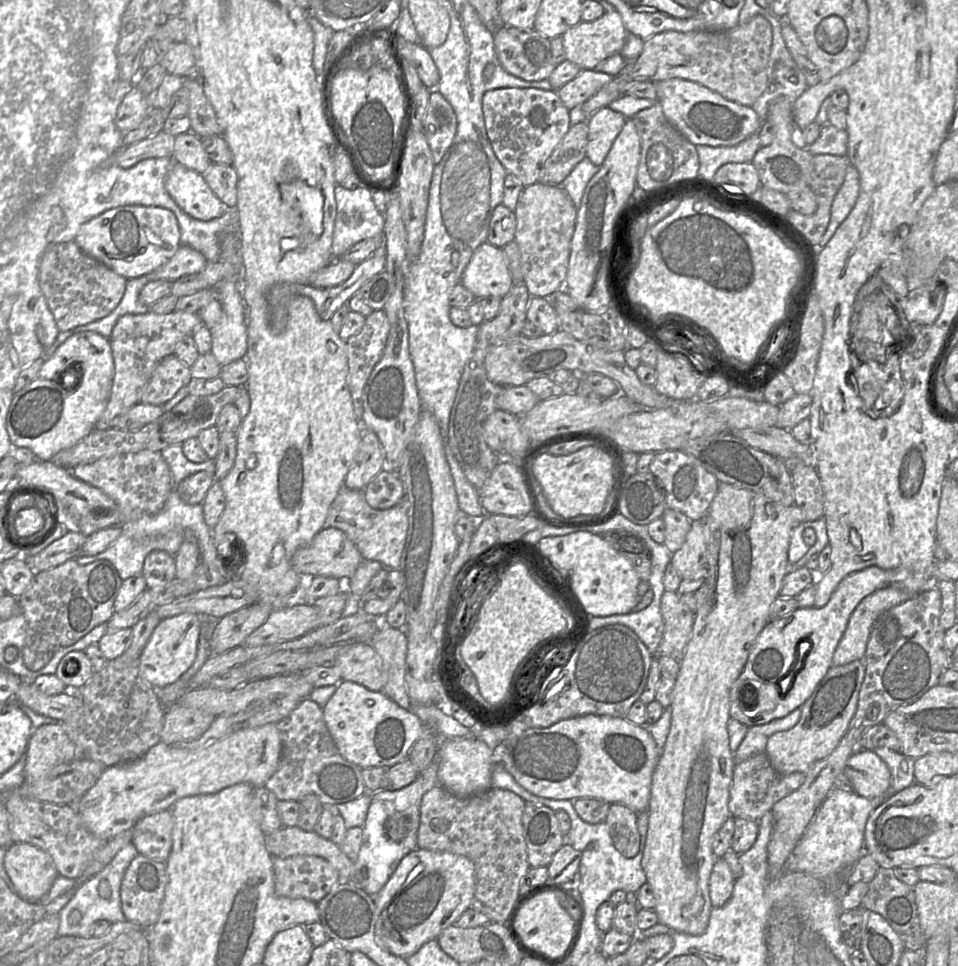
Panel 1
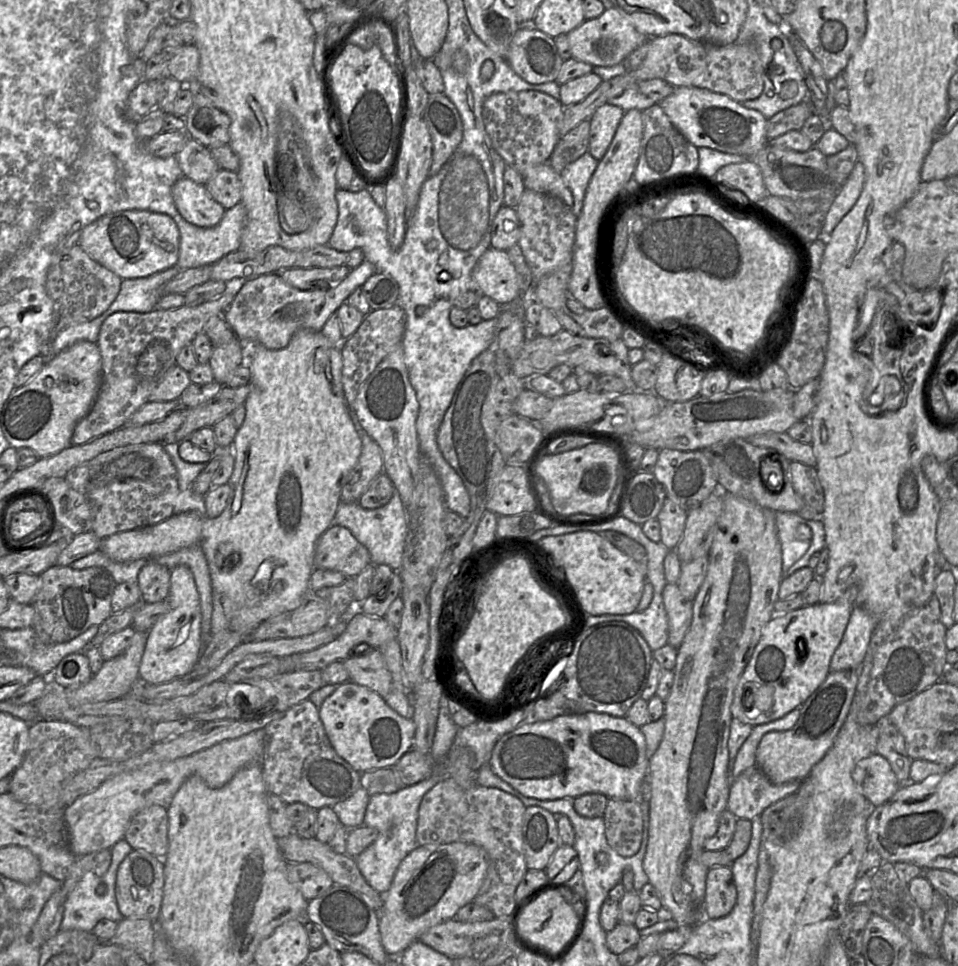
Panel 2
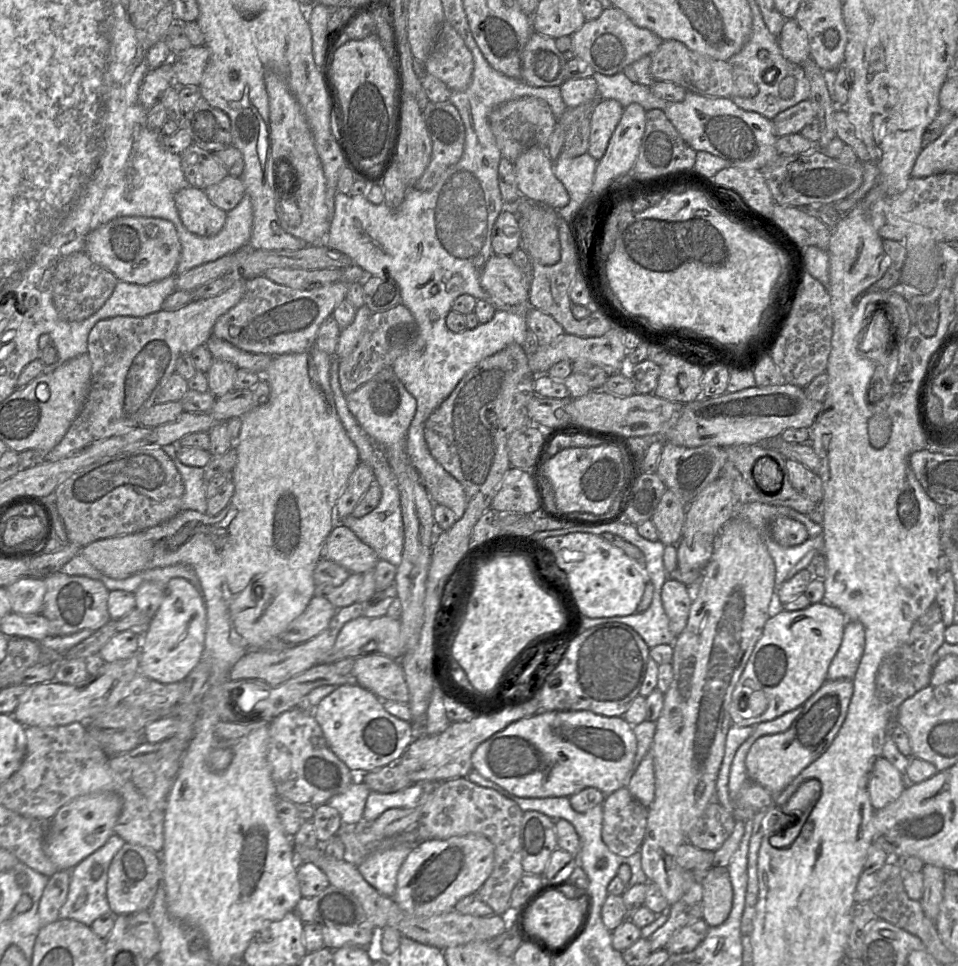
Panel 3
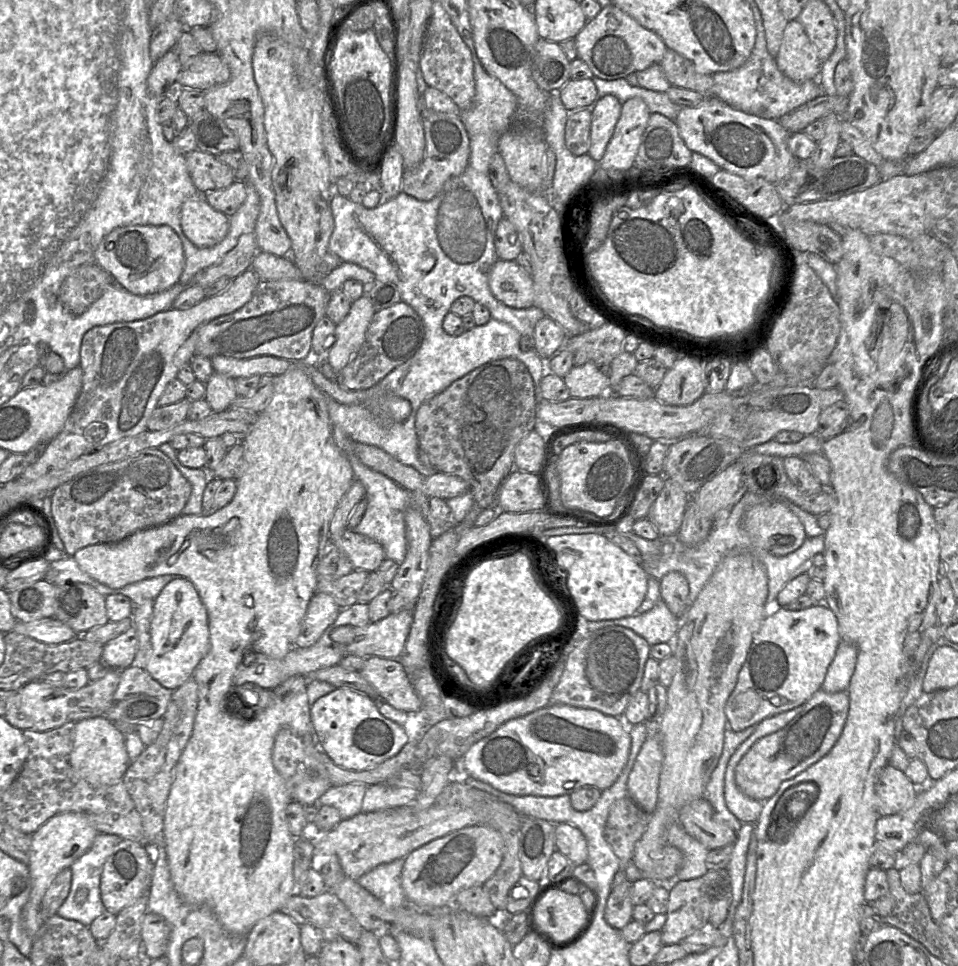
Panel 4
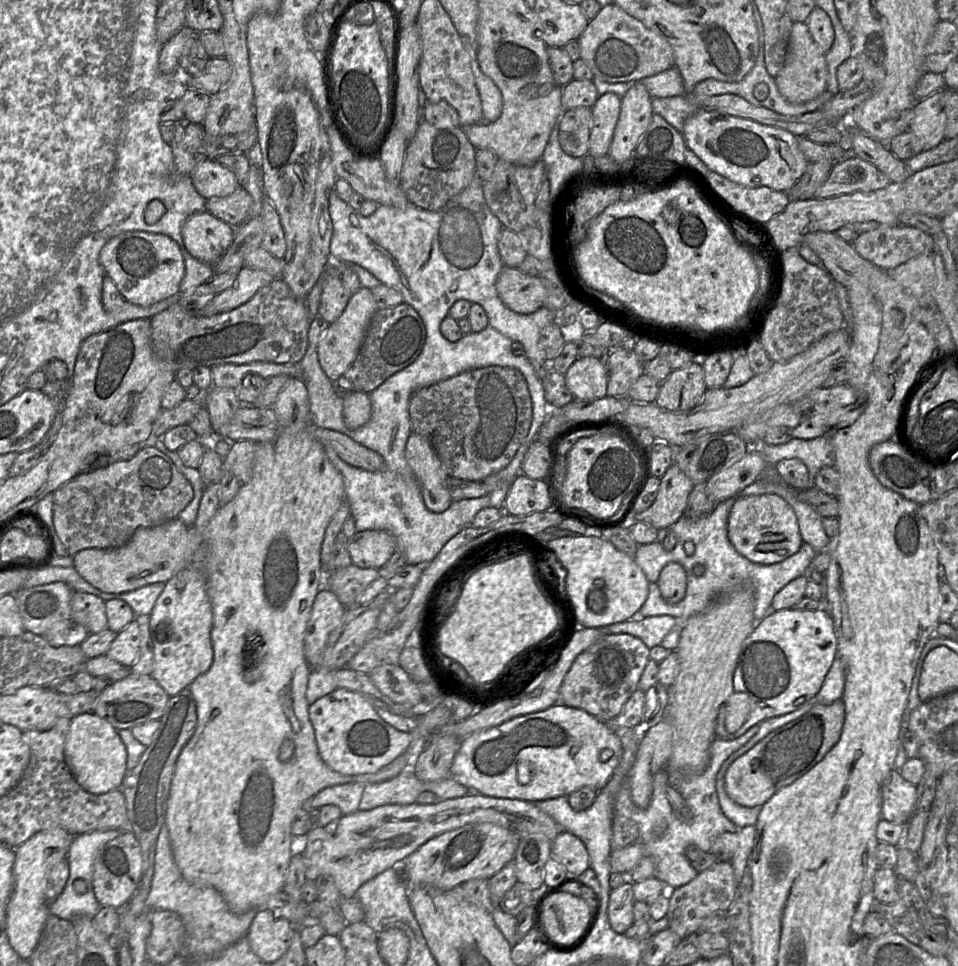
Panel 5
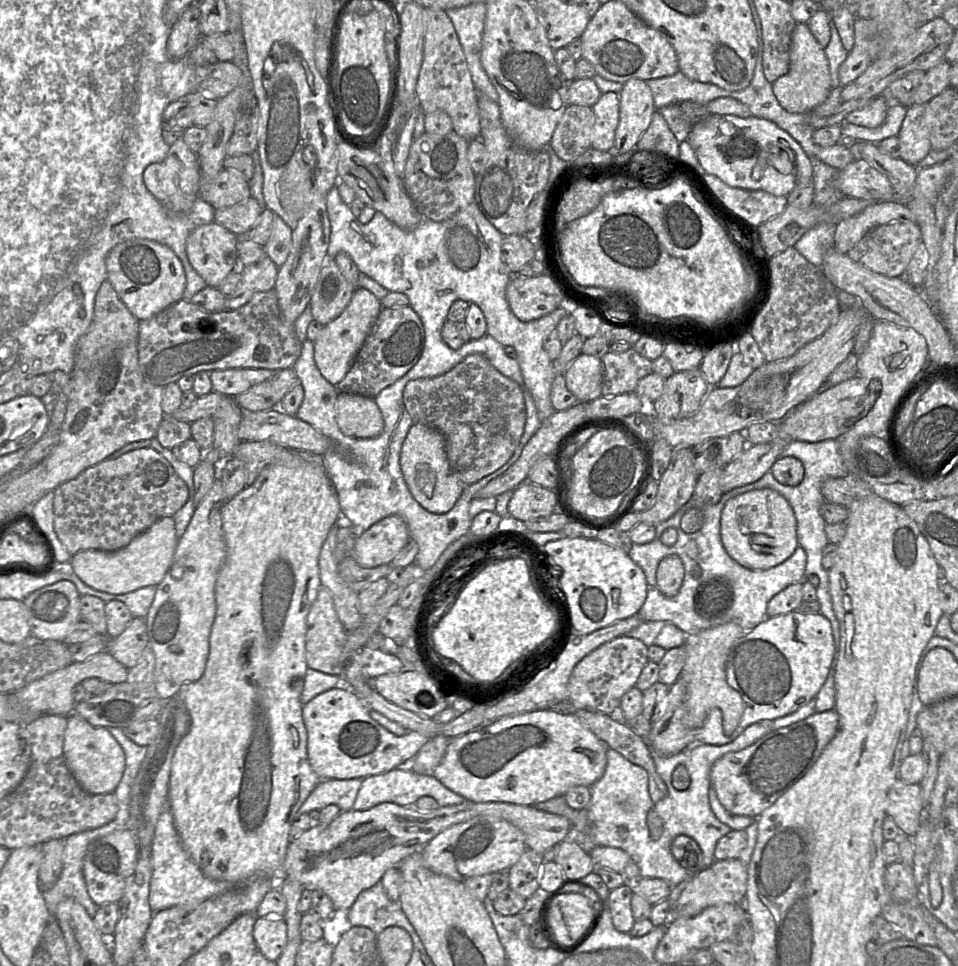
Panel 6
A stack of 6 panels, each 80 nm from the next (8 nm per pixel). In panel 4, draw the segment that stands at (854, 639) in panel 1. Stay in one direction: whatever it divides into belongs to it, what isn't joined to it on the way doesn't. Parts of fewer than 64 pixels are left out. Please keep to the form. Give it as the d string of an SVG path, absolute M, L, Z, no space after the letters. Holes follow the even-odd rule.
M841 641L833 661L828 667L821 689L826 693L847 691L857 662L854 645Z

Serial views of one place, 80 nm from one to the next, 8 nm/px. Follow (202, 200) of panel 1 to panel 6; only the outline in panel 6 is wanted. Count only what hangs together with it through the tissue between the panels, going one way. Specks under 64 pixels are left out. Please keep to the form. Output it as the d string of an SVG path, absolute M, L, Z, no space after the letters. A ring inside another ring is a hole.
M211 222L195 228L186 241L188 259L207 286L218 288L227 275L239 266L237 236Z

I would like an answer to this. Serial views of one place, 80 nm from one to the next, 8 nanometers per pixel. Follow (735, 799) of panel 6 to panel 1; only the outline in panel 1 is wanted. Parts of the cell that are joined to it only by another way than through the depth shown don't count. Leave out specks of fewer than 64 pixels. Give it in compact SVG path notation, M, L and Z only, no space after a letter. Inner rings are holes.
M865 660L829 668L810 698L801 707L801 718L790 730L773 734L767 741L765 755L779 774L806 774L819 760L829 756L844 736L853 718L866 673Z

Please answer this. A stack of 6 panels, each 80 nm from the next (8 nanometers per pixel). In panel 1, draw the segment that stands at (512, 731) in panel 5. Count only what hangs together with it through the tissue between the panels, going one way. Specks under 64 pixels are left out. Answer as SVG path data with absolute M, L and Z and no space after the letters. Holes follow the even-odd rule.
M585 715L561 720L548 728L529 728L525 730L520 736L509 736L493 751L496 753L496 762L501 763L505 770L521 787L535 796L553 800L599 799L604 800L609 804L624 805L635 813L640 813L648 810L652 776L661 752L657 749L655 741L645 726L637 726L627 721L625 718L615 718L606 715Z

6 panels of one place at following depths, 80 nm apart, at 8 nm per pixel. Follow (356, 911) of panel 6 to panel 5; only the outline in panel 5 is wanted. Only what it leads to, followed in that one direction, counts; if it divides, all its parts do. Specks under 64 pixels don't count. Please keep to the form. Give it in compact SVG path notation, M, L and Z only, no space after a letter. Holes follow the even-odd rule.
M393 867L380 873L363 884L356 892L355 897L361 902L365 910L364 923L370 926L377 934L389 928L398 928L409 931L413 937L422 940L423 932L413 913L409 902L408 885L404 880L403 872Z

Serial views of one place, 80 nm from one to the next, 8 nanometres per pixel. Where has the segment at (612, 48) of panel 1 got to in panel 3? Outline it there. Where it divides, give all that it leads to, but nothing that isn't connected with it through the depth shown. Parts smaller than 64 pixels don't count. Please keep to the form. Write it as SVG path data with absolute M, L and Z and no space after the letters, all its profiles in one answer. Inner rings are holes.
M614 6L604 8L598 18L586 20L571 37L575 57L588 63L595 72L607 76L622 72L626 66L645 55L652 55L662 42L656 34L638 27Z

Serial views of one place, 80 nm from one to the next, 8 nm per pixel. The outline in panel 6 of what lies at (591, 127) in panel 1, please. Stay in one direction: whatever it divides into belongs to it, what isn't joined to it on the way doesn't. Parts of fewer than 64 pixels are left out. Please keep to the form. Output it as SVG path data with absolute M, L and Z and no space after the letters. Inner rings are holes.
M615 92L601 94L591 107L595 116L591 147L608 151L614 146L615 132L619 124L619 95Z

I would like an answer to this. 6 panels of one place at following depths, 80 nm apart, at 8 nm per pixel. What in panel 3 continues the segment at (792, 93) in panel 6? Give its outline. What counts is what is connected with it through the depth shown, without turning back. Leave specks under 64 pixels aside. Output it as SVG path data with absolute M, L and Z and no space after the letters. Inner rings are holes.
M794 18L786 20L778 40L781 52L789 62L803 65L810 59L807 34Z

